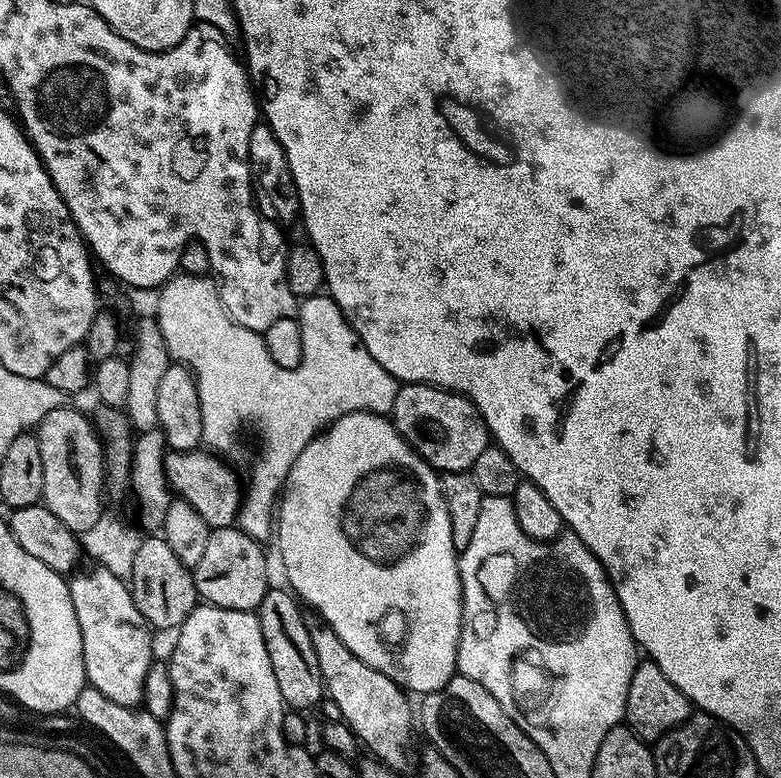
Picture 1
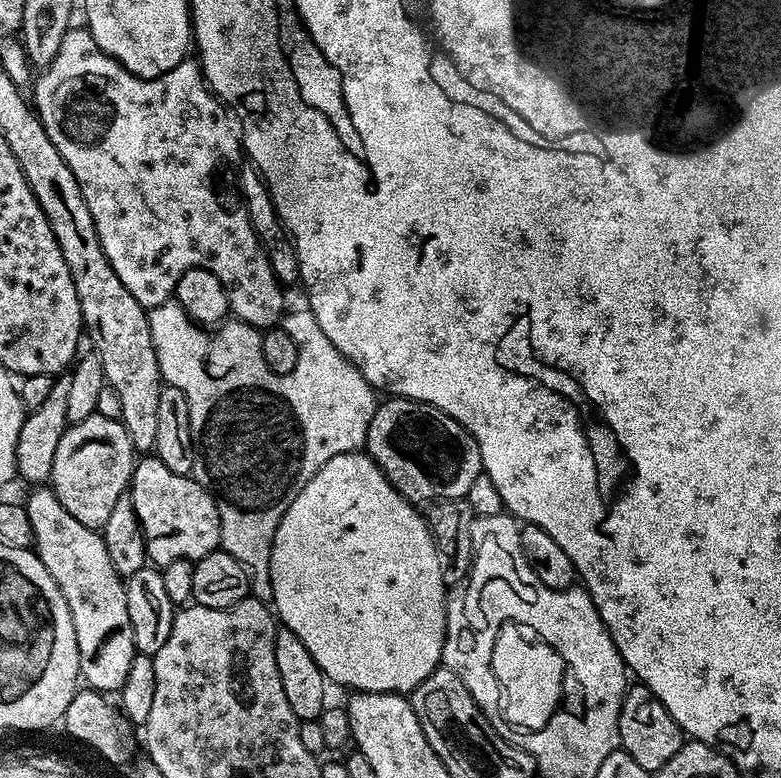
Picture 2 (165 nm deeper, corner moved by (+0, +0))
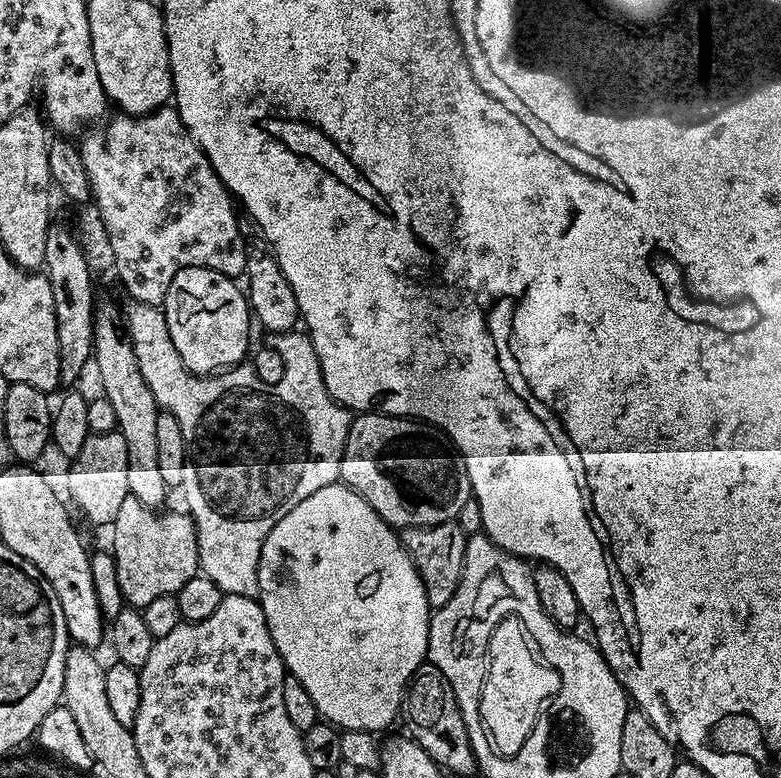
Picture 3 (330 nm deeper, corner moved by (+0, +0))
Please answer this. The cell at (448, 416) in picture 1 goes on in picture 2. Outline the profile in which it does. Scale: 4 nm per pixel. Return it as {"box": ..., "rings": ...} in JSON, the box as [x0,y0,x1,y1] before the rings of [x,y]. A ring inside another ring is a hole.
{"box":[366,396,484,506],"rings":[[[394,396],[377,403],[366,451],[386,474],[386,478],[409,502],[427,506],[437,500],[462,500],[474,478],[482,474],[484,463],[478,442],[450,414],[426,402]]]}

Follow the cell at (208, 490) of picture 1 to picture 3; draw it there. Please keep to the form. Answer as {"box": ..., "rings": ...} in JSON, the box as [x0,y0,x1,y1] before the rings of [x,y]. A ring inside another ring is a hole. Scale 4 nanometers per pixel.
{"box":[110,494,200,610],"rings":[[[131,494],[122,502],[121,509],[110,525],[110,551],[116,559],[118,586],[122,586],[125,605],[142,610],[154,598],[170,596],[182,590],[190,578],[197,575],[200,551],[196,524],[187,511],[164,512],[147,508]]]}

